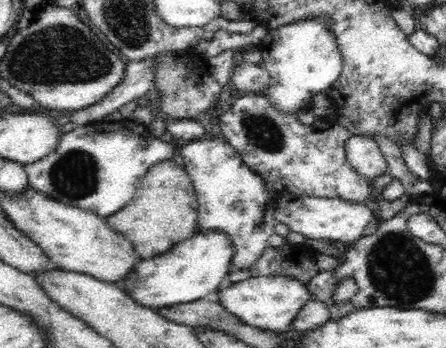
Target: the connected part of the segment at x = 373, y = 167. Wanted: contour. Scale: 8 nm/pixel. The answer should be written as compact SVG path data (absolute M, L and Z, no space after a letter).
M351 137L345 145L345 153L351 167L371 181L389 171L385 155L381 153L377 141L373 141L372 138Z

